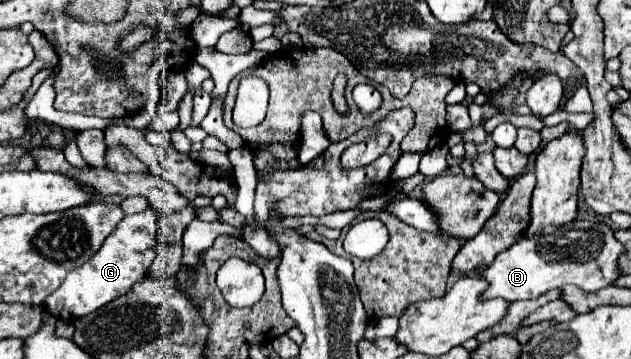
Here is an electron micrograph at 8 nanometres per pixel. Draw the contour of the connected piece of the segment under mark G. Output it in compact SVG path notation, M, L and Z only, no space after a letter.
M145 209L135 215L127 215L117 229L105 239L101 249L81 267L73 269L65 281L53 291L43 303L45 309L57 319L85 317L95 309L107 305L109 301L125 295L133 283L137 283L137 275L145 275L155 257L153 245L157 235L157 213L153 209Z

